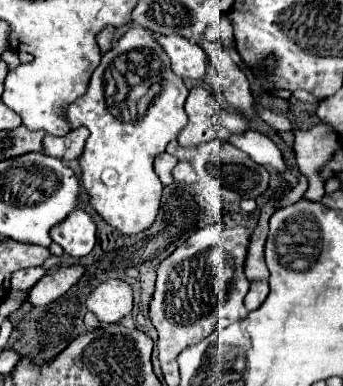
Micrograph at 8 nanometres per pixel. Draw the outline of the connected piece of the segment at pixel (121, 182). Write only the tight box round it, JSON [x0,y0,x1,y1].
[67,27,189,235]

